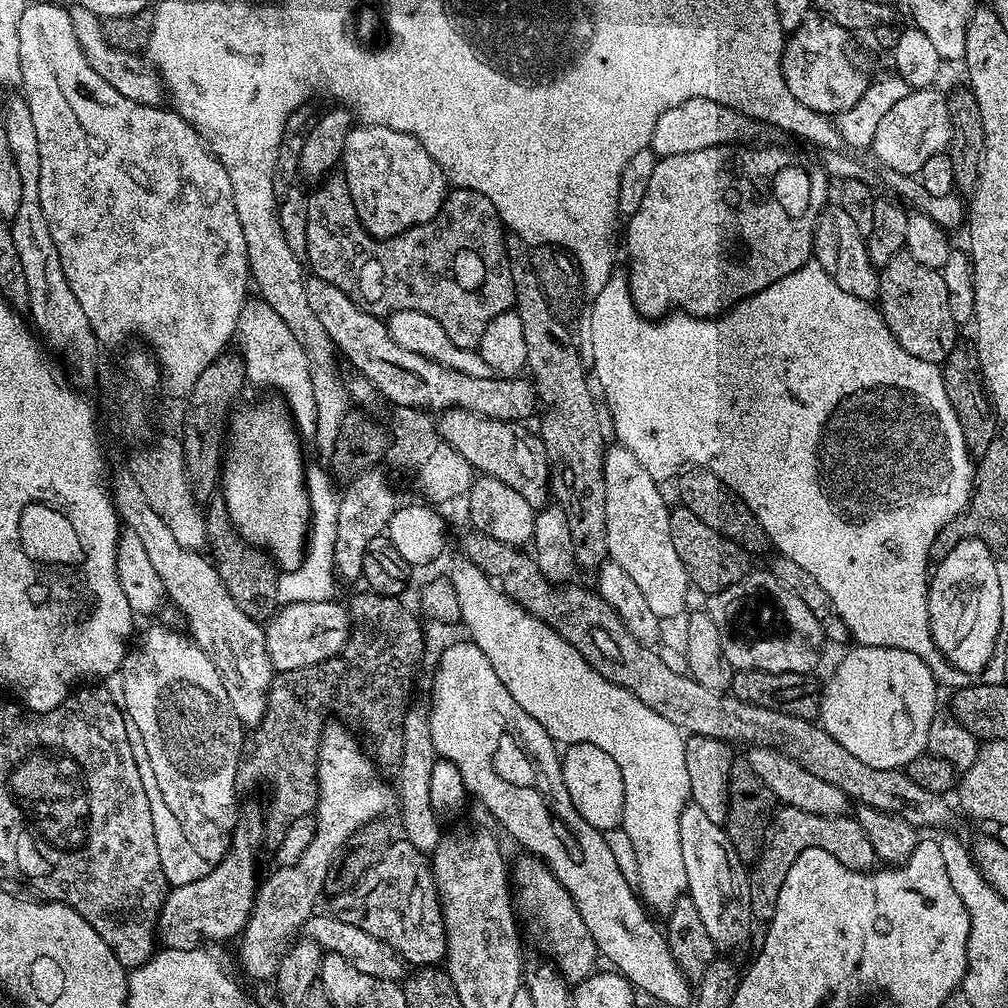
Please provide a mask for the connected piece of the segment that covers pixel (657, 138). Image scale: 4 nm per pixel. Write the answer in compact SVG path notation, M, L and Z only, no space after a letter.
M686 98L686 102L678 102L678 106L670 106L670 110L662 110L662 114L658 114L650 147L658 158L690 154L719 144L744 144L755 141L752 139L759 134L760 128L761 121L752 120L736 108L722 106L722 102L710 102L710 98Z

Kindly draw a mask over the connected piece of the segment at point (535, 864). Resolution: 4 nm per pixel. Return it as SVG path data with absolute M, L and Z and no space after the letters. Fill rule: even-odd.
M531 854L521 855L521 860L511 865L510 880L514 885L515 895L518 897L518 908L528 919L528 928L536 935L540 948L548 952L547 959L551 961L557 972L575 986L582 983L593 972L597 971L598 953L596 943L578 912L574 898L558 882L558 878L543 860Z

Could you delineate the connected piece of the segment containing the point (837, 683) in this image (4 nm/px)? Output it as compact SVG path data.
M852 646L848 650L828 685L823 685L819 723L854 758L862 758L862 762L882 770L904 770L928 746L930 722L938 711L934 674L910 650L882 646Z

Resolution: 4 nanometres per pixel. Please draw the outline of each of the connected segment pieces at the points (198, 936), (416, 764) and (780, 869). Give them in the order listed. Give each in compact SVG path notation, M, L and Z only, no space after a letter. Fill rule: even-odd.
M236 824L232 845L224 859L202 878L169 889L157 920L157 937L165 949L190 950L208 942L204 940L235 939L243 932L260 884L256 860L263 840L264 825Z
M413 703L405 711L402 726L402 758L400 767L395 769L394 787L398 801L398 817L404 827L403 839L408 840L422 853L430 854L437 846L442 835L441 817L430 806L430 770L438 759L434 742L430 738L430 718L425 705Z
M777 807L770 817L762 851L748 873L750 910L757 921L771 920L774 906L778 906L778 890L782 890L782 882L786 882L786 874L790 874L790 866L794 866L798 854L802 854L802 850L807 848L826 850L834 854L834 858L838 858L842 866L857 870L872 870L878 864L874 846L870 846L870 838L866 830L862 830L855 815L819 816L798 808Z

